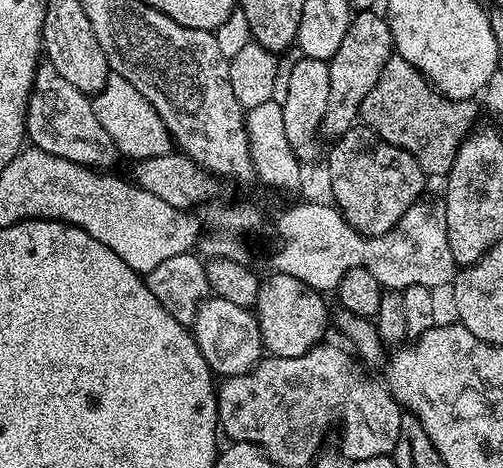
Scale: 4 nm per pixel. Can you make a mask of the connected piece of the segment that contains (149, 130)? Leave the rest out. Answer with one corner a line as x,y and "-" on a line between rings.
109,74
106,85
92,99
92,108
98,121
102,121
102,129
110,133
121,156
128,158
129,155
132,161
162,157
171,152
174,147
172,137
168,134
162,117
158,117
157,112
154,115
148,115
149,106
150,101
146,101
146,97
142,97
142,93
138,93
138,89
130,85
130,81
114,74

